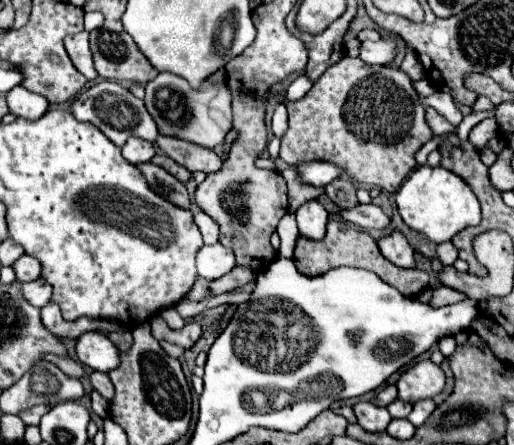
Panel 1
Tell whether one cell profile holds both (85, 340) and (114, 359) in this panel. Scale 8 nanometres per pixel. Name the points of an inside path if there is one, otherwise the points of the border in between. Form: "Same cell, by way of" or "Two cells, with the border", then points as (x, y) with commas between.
Same cell, by way of (97, 356)

